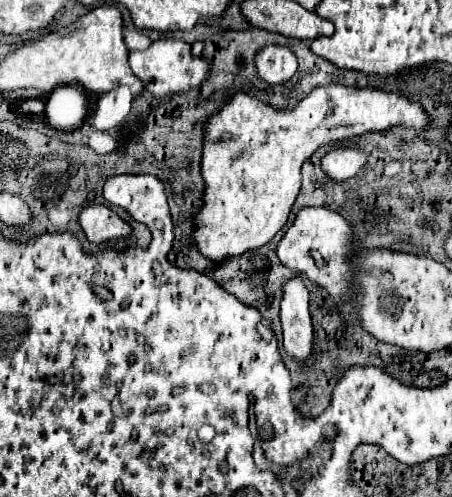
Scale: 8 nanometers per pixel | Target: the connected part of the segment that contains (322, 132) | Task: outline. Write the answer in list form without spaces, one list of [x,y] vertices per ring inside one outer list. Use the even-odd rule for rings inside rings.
[[[341,84],[317,86],[289,112],[275,110],[243,92],[237,92],[233,100],[207,122],[201,160],[201,174],[207,188],[203,206],[195,218],[195,240],[199,252],[211,260],[223,260],[227,256],[239,256],[245,250],[265,246],[285,226],[295,196],[301,188],[301,166],[313,156],[313,152],[323,146],[335,146],[343,140],[359,138],[367,132],[387,132],[393,128],[423,132],[429,128],[429,116],[417,102],[373,88],[349,88]]]

